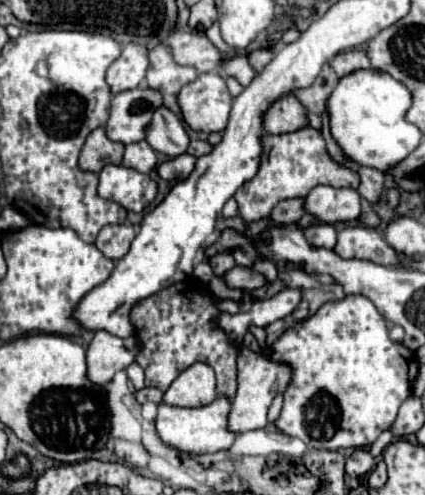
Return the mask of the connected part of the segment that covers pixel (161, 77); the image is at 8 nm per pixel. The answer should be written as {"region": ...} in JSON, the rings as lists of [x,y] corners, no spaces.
{"region":[[[166,44],[154,46],[150,52],[150,66],[146,72],[148,86],[160,88],[164,92],[164,106],[170,108],[179,118],[191,139],[207,140],[208,134],[191,130],[178,110],[178,92],[188,82],[196,80],[198,72],[192,66],[178,66],[172,58],[172,52]]]}

